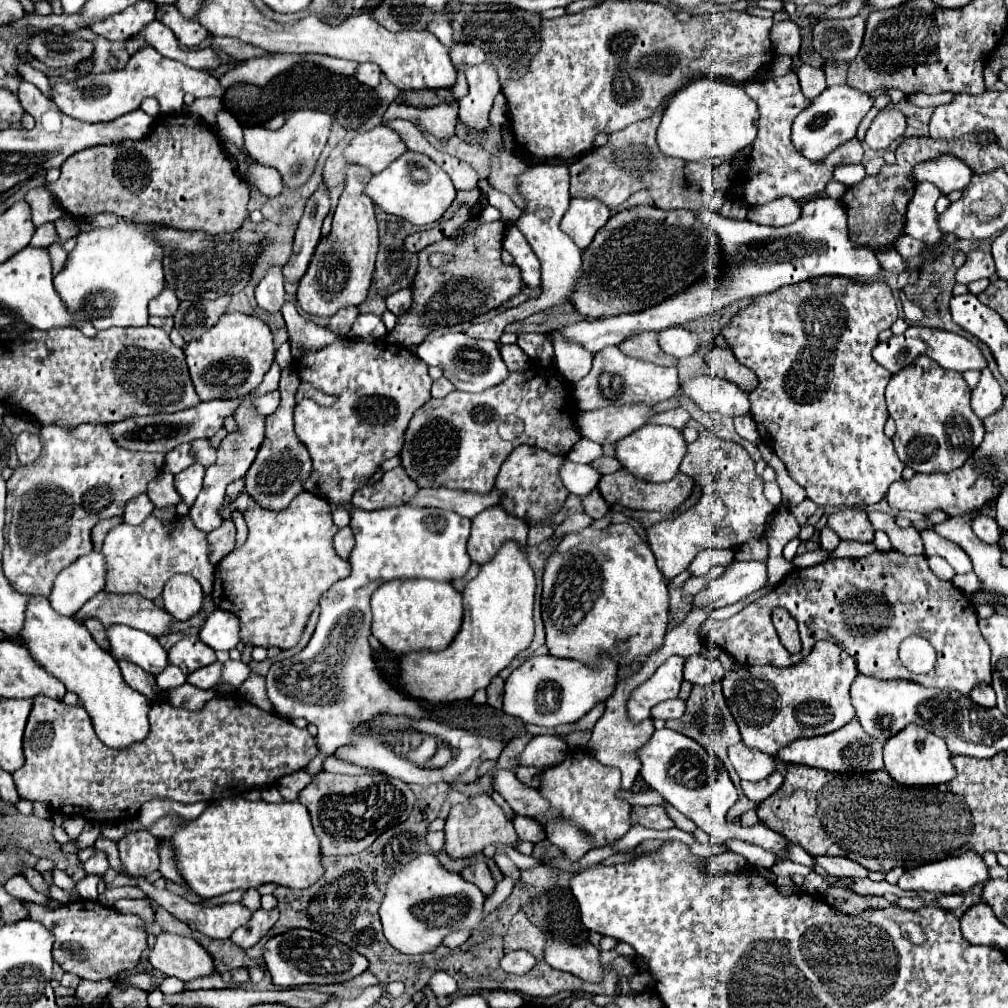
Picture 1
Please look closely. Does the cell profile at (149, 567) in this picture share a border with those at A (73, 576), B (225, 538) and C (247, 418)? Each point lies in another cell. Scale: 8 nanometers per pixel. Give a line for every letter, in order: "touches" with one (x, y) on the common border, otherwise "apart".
A: touches (106, 570)
B: touches (208, 552)
C: touches (195, 526)

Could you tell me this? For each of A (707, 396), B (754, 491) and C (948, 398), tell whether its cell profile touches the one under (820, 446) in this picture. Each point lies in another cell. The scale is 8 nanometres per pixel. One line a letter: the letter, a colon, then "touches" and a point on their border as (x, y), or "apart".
A: touches (749, 403)
B: apart
C: touches (884, 397)

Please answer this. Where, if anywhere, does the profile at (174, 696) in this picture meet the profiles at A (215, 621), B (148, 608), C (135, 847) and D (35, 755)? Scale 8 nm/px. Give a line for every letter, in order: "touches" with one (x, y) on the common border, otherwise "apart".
A: apart
B: apart
C: apart
D: touches (185, 708)

